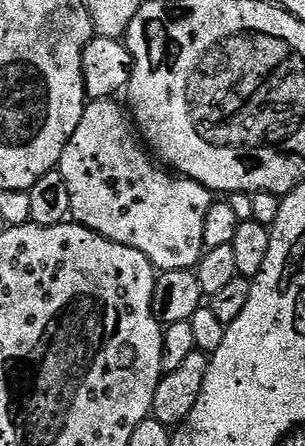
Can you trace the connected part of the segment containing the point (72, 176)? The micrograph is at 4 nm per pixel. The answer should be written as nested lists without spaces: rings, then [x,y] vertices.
[[[115,98],[91,100],[60,158],[58,170],[62,181],[66,181],[66,190],[70,192],[71,218],[110,241],[118,241],[118,245],[138,249],[138,253],[145,255],[157,272],[193,270],[206,250],[202,232],[206,229],[206,213],[210,213],[214,192],[198,181],[158,165],[142,142],[129,112],[116,102]]]

